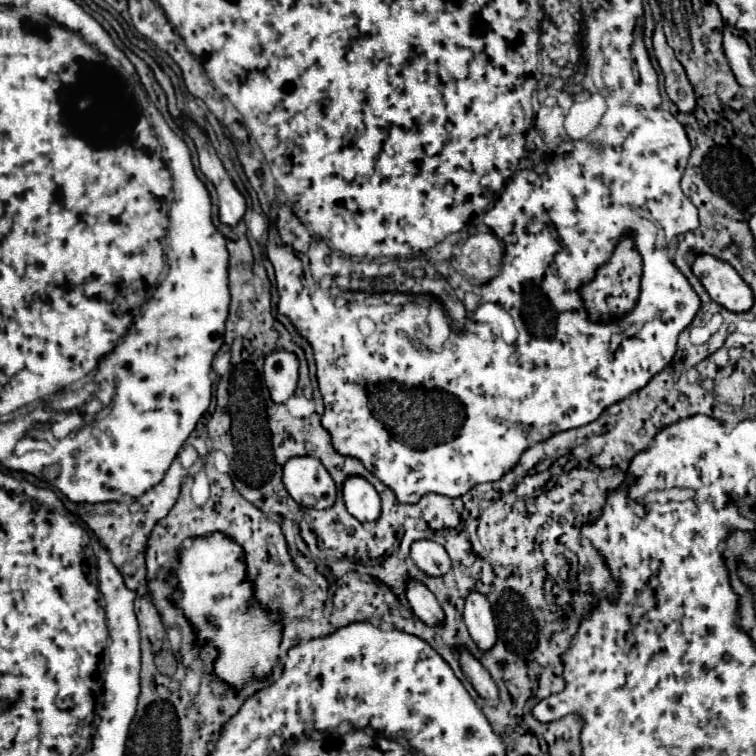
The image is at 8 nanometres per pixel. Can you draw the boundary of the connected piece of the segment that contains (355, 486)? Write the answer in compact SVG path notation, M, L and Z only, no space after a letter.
M348 477L342 493L348 513L360 523L376 523L380 519L380 495L368 481L362 477Z

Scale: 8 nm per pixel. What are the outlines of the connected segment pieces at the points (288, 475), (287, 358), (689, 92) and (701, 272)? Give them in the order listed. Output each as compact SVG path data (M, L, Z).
M296 457L284 465L284 485L290 497L312 509L328 509L336 501L336 485L330 473L314 457Z
M274 351L264 361L264 381L274 403L286 403L298 383L298 359L288 351Z
M656 17L656 29L654 29L654 51L656 51L656 59L658 65L666 77L666 93L670 97L670 101L682 111L682 113L692 113L696 107L696 99L694 99L694 89L684 73L684 67L680 65L680 61L674 57L674 51L668 47L666 37L662 33L662 23Z
M696 257L692 263L694 275L706 287L708 295L732 313L750 311L754 305L754 293L750 285L728 265L716 257Z

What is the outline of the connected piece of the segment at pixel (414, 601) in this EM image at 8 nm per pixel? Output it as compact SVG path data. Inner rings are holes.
M412 581L412 585L408 585L406 589L406 597L414 615L422 623L426 623L428 627L436 627L444 623L444 611L428 587L416 585L416 581Z

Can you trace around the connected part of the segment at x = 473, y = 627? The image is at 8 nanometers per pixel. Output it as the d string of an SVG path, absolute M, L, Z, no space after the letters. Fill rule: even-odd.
M480 593L468 595L466 607L464 607L464 621L466 621L468 633L474 639L476 647L482 653L490 651L496 643L496 627L494 627L490 603L484 595L480 595Z

